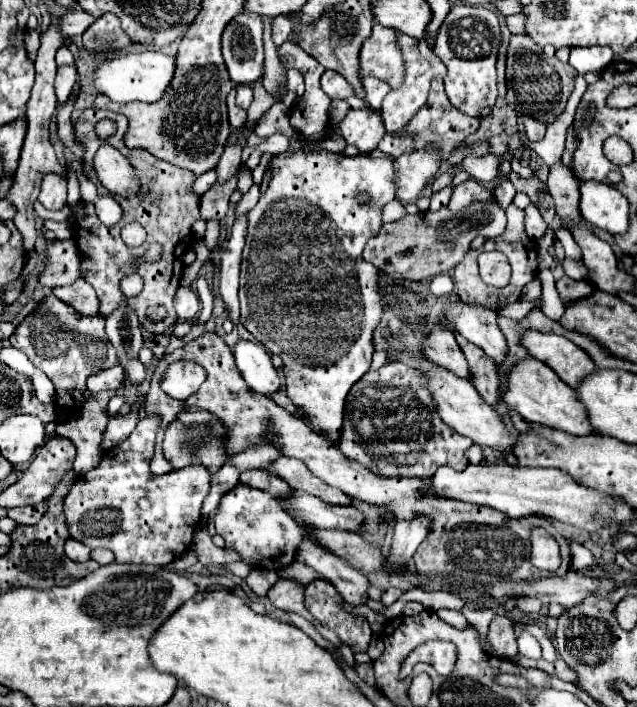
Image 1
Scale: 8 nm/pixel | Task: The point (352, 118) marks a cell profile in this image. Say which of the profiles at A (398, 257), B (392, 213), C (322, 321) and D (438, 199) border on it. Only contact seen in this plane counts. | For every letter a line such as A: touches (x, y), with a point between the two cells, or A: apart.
A: apart
B: apart
C: touches (367, 153)
D: apart

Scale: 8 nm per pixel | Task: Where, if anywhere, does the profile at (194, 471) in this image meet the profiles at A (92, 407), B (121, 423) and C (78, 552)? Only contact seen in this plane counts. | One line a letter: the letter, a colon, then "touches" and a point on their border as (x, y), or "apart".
A: touches (92, 469)
B: touches (124, 439)
C: touches (80, 541)

